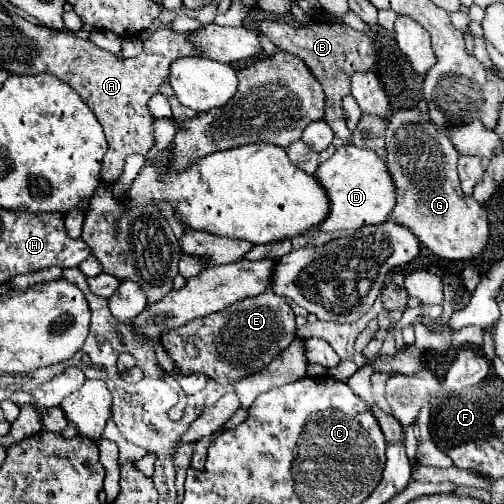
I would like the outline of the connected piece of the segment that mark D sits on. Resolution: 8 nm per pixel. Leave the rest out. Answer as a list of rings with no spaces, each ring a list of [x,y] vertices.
[[[354,144],[338,146],[334,156],[318,166],[316,176],[330,196],[330,214],[320,224],[324,232],[354,232],[368,224],[384,224],[396,204],[394,180],[386,168],[386,160],[368,148]]]

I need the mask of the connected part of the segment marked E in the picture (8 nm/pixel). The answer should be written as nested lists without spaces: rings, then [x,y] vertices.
[[[266,290],[254,298],[234,302],[222,312],[196,318],[176,330],[162,334],[166,352],[174,358],[182,374],[206,374],[220,384],[232,384],[254,372],[260,372],[278,352],[296,338],[294,312],[286,298]]]

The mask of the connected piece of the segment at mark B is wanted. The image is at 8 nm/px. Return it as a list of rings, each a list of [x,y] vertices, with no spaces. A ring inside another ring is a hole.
[[[262,20],[260,24],[262,34],[266,34],[280,50],[300,56],[318,78],[324,88],[324,104],[326,104],[326,122],[334,130],[336,136],[350,140],[350,130],[346,128],[344,112],[342,112],[342,98],[350,92],[350,74],[360,70],[366,72],[376,62],[376,48],[372,38],[366,32],[348,28],[344,24],[310,24],[310,26],[290,26],[278,20]]]

